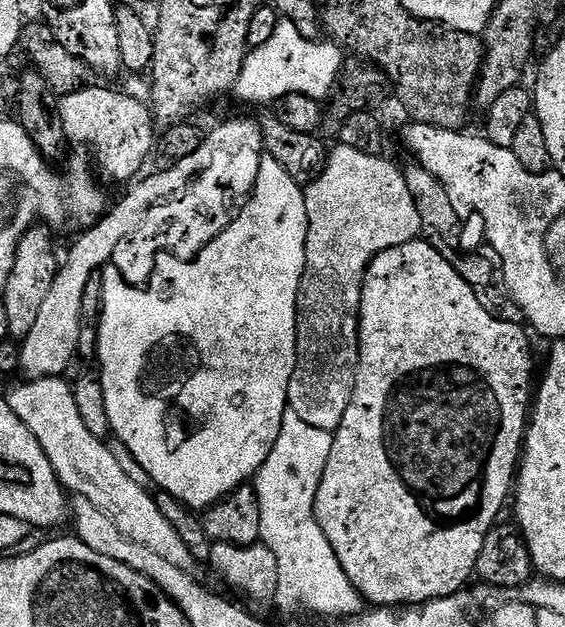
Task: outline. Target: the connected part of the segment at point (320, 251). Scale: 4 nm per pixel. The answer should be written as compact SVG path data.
M335 144L335 149L329 150L326 158L326 166L320 176L312 184L305 186L306 210L308 211L308 235L306 236L306 262L304 263L304 275L300 279L298 288L298 302L296 303L296 371L290 380L288 387L288 408L296 411L304 423L311 427L320 427L324 431L333 433L340 427L340 419L344 419L344 411L348 411L348 403L352 399L352 391L356 387L356 375L358 374L358 316L360 315L360 303L362 302L362 288L366 278L366 269L371 259L377 253L388 251L392 247L400 247L409 241L419 240L422 228L420 227L420 213L416 211L416 203L412 203L411 192L408 191L406 176L401 168L397 169L390 161L385 161L382 155L364 155L364 151L356 151L356 147Z

